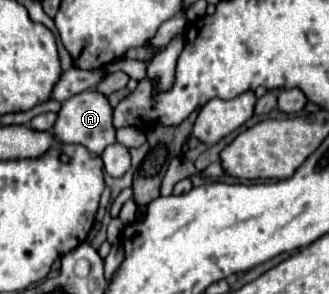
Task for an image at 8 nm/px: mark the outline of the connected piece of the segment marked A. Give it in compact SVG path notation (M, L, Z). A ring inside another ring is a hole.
M85 90L69 100L63 102L61 110L57 112L57 120L53 126L53 138L63 144L83 144L93 156L99 156L109 144L115 142L115 128L113 128L113 110L103 94L97 90Z

